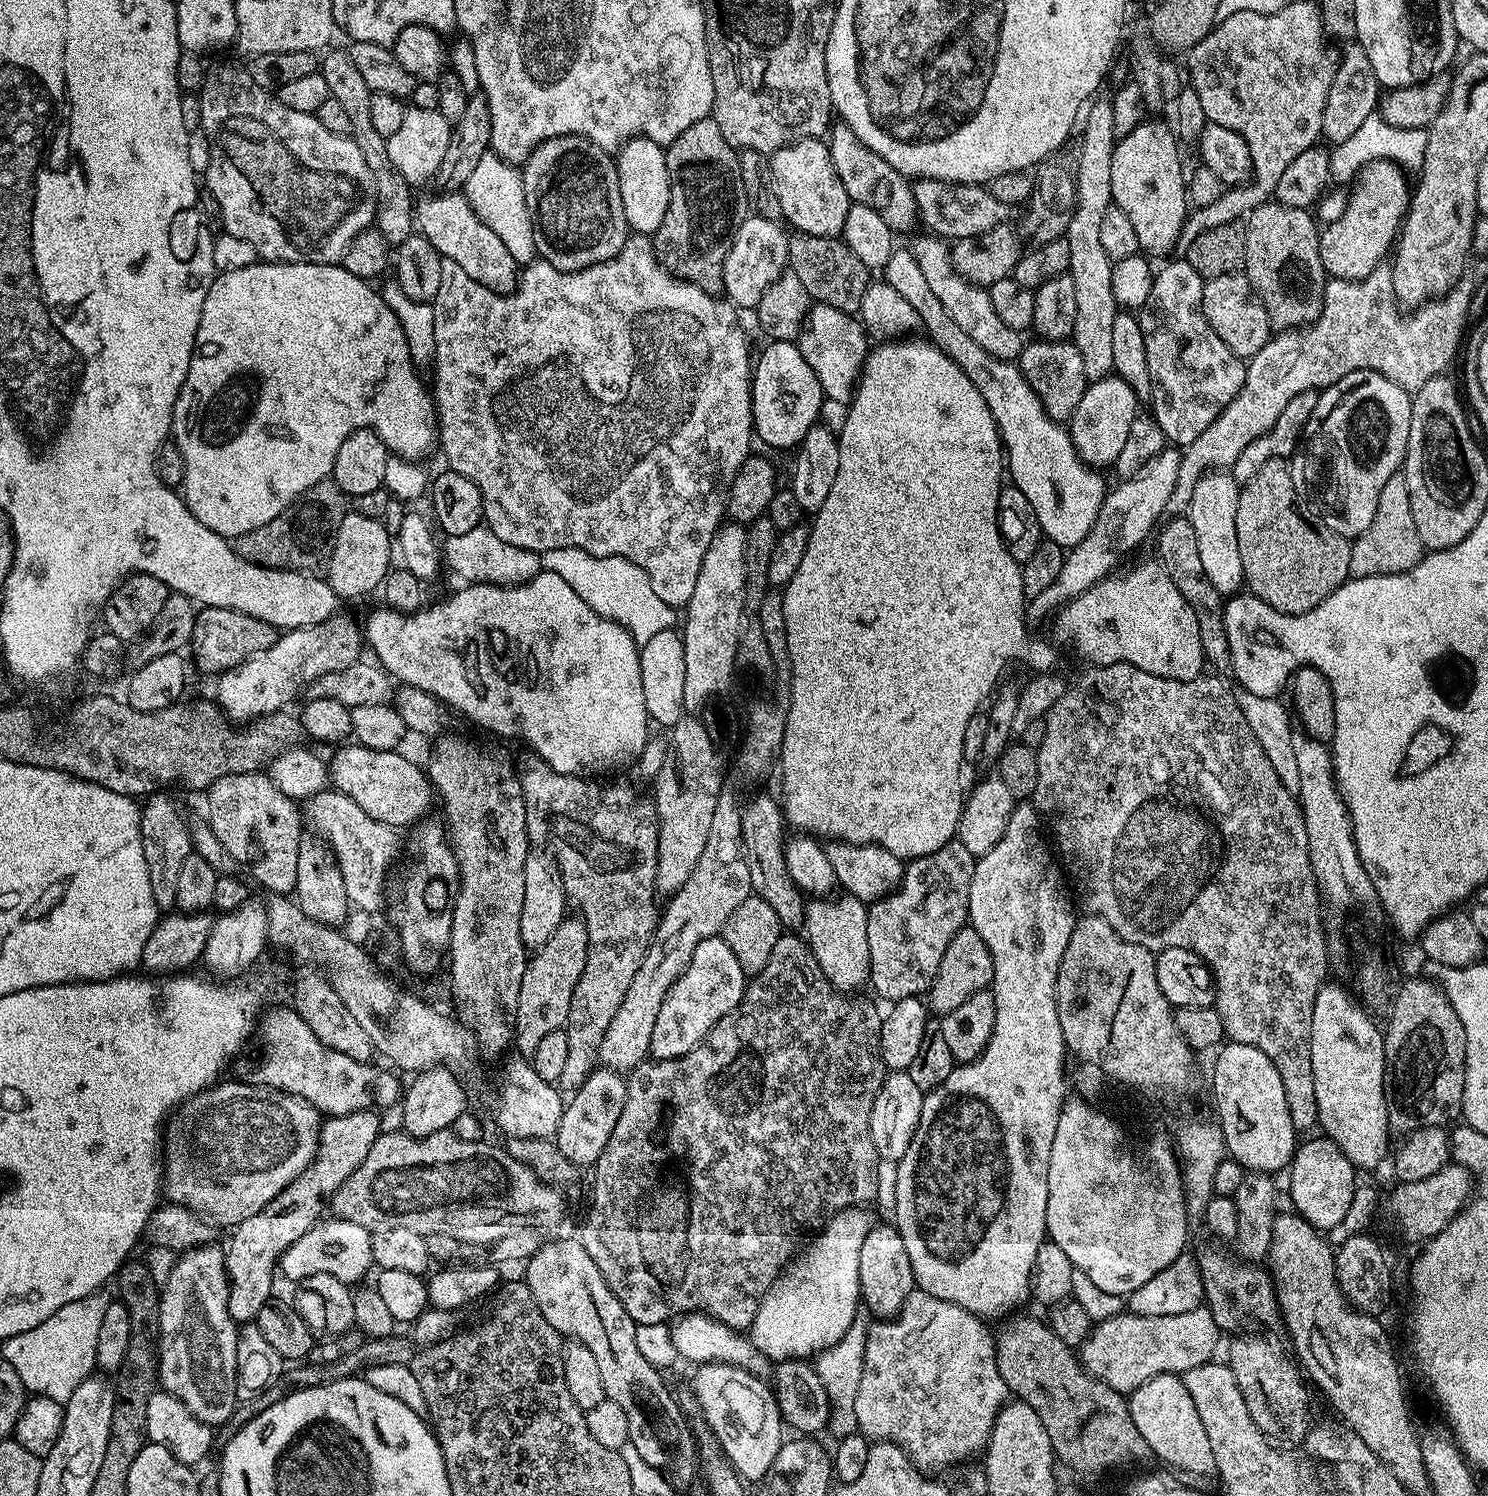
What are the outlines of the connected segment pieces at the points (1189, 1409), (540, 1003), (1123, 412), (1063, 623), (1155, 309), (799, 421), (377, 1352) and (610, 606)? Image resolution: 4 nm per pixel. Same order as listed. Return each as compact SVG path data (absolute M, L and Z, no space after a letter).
M1167 1372L1147 1380L1137 1392L1131 1393L1130 1407L1134 1426L1138 1426L1138 1434L1146 1438L1146 1446L1153 1457L1192 1476L1216 1476L1210 1434L1206 1434L1206 1426L1202 1426L1202 1418L1198 1418L1194 1407L1194 1398L1190 1398L1190 1390L1186 1390L1179 1375Z
M565 915L564 921L550 934L550 942L535 949L534 955L522 974L522 990L518 994L518 1018L514 1033L514 1048L521 1057L530 1058L534 1050L550 1034L550 1030L564 1028L570 1014L570 998L574 998L574 986L586 970L588 957L588 931L579 915Z
M1109 374L1100 380L1089 383L1082 394L1082 402L1078 402L1078 410L1074 410L1067 431L1073 440L1081 462L1097 470L1115 465L1118 453L1126 443L1130 431L1130 422L1138 415L1136 391L1121 376Z
M1153 562L1153 564L1136 564L1133 568L1128 568L1125 572L1117 571L1115 574L1109 574L1104 579L1099 580L1094 587L1086 590L1078 598L1074 598L1068 604L1065 604L1059 612L1055 613L1051 621L1052 628L1056 631L1056 640L1060 644L1069 644L1076 651L1076 656L1080 660L1089 660L1087 663L1092 666L1103 666L1106 664L1129 664L1138 670L1146 670L1155 676L1170 678L1171 680L1193 680L1198 678L1205 671L1206 661L1204 659L1204 647L1200 637L1200 616L1197 609L1190 606L1190 602L1184 596L1184 592L1166 574L1163 564Z
M1172 258L1164 269L1157 271L1152 278L1150 298L1146 298L1144 307L1138 315L1142 326L1142 338L1146 338L1146 362L1150 366L1152 394L1150 397L1151 415L1155 416L1158 426L1162 426L1165 441L1172 446L1186 446L1210 426L1230 406L1230 402L1242 390L1242 382L1246 378L1246 364L1241 357L1235 356L1214 334L1210 322L1206 322L1206 314L1202 310L1202 290L1205 279L1190 266L1187 259Z
M791 340L765 343L752 370L752 427L755 435L772 448L795 449L810 429L817 427L822 416L825 394L818 374L802 358L799 347Z
M393 1334L384 1340L364 1339L362 1346L354 1349L354 1354L346 1354L346 1358L341 1358L338 1362L330 1362L329 1364L310 1364L305 1363L304 1368L300 1368L296 1372L296 1376L285 1374L274 1386L270 1386L270 1390L266 1390L262 1394L258 1394L258 1398L250 1398L249 1400L237 1403L234 1414L225 1424L219 1425L218 1436L221 1441L227 1442L230 1438L234 1438L234 1434L238 1434L238 1430L242 1430L242 1426L246 1426L246 1422L250 1422L258 1414L262 1414L262 1410L266 1410L270 1406L274 1406L274 1402L278 1402L284 1396L288 1396L295 1392L297 1388L312 1388L314 1386L322 1386L330 1382L338 1382L339 1380L353 1379L357 1374L363 1373L365 1368L370 1365L382 1366L394 1364L411 1365L412 1359L416 1357L417 1345L412 1345L406 1337L401 1334Z
M559 548L542 553L542 568L563 578L570 585L570 590L574 590L574 594L578 594L578 598L582 598L582 602L586 602L586 606L593 608L598 615L623 626L635 638L637 645L650 642L654 634L662 634L662 630L677 623L677 609L662 602L648 581L648 574L626 558L592 556L581 548Z

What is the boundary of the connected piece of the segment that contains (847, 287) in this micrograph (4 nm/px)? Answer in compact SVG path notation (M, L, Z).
M793 231L788 238L788 268L798 274L802 286L806 286L806 294L810 294L815 303L834 306L834 310L859 313L862 294L866 294L870 283L870 270L864 265L862 258L858 258L858 254L854 254L854 250L844 244L843 239Z

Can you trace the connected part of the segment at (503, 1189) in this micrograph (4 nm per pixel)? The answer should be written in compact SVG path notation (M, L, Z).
M384 1130L370 1146L370 1154L362 1158L362 1164L332 1196L330 1212L337 1220L349 1220L369 1230L405 1228L424 1237L450 1234L450 1238L462 1238L462 1242L491 1246L514 1226L558 1223L564 1216L564 1200L560 1196L561 1189L540 1180L530 1166L510 1158L507 1150L495 1148L490 1142L466 1142L451 1130L422 1137L410 1136L403 1130Z

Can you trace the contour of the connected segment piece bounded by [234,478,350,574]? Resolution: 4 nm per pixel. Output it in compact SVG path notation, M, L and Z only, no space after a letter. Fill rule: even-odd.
M320 480L293 504L286 506L278 518L270 518L266 526L258 526L258 530L235 537L234 547L242 559L263 568L316 574L332 559L338 526L342 526L342 518L348 511L349 497L345 496L335 480Z

